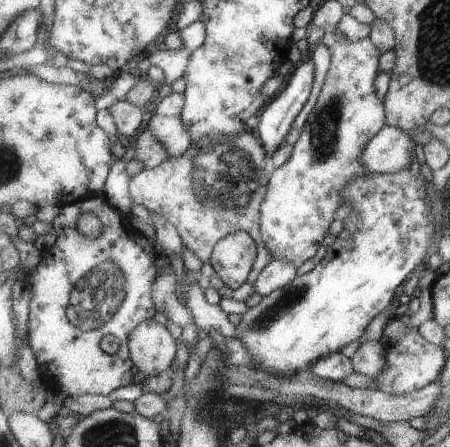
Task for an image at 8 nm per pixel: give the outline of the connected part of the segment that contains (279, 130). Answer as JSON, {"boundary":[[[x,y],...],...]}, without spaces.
{"boundary":[[[308,58],[303,64],[292,68],[285,90],[260,112],[255,132],[258,134],[259,140],[263,142],[270,157],[273,157],[273,154],[285,143],[287,134],[291,132],[293,124],[295,124],[295,118],[301,114],[303,106],[307,104],[307,100],[311,96],[313,82],[315,82],[315,64],[313,64],[312,58]]]}

